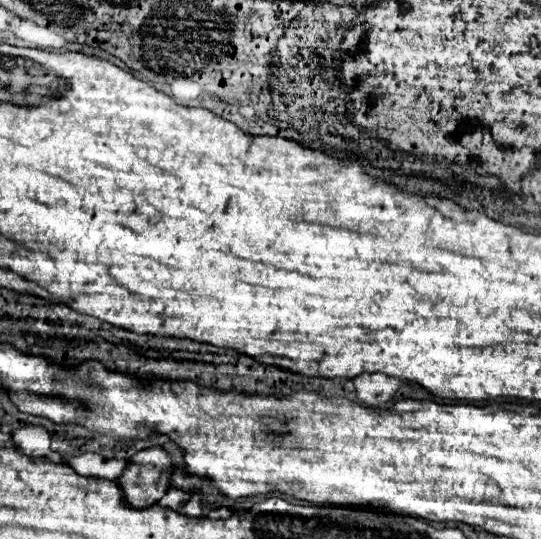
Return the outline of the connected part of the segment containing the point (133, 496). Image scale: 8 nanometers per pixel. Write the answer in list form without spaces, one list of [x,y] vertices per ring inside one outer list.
[[[150,447],[136,453],[118,479],[124,499],[130,507],[152,507],[170,487],[172,455],[162,447]]]

